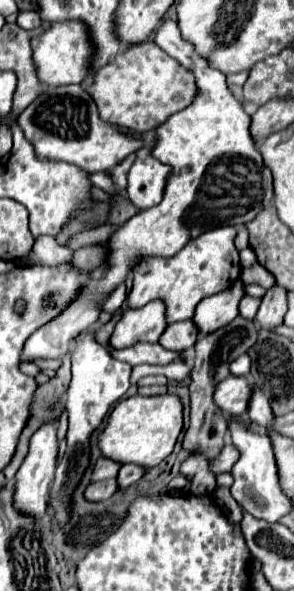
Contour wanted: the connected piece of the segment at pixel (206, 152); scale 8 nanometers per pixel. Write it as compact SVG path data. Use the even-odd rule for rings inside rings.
M165 18L161 22L155 32L155 44L175 60L181 60L197 76L195 100L187 108L169 116L155 130L155 146L151 148L151 156L173 168L163 200L157 206L135 214L109 238L107 264L101 264L101 268L89 272L71 304L55 316L55 320L49 320L43 328L29 336L21 360L31 362L35 358L59 358L65 354L71 338L97 322L103 302L119 284L125 282L127 274L133 272L143 258L169 258L175 256L193 236L223 224L247 224L273 200L271 172L255 148L249 134L249 116L227 88L225 74L211 68L207 60L195 54L193 46L181 38L175 20Z

